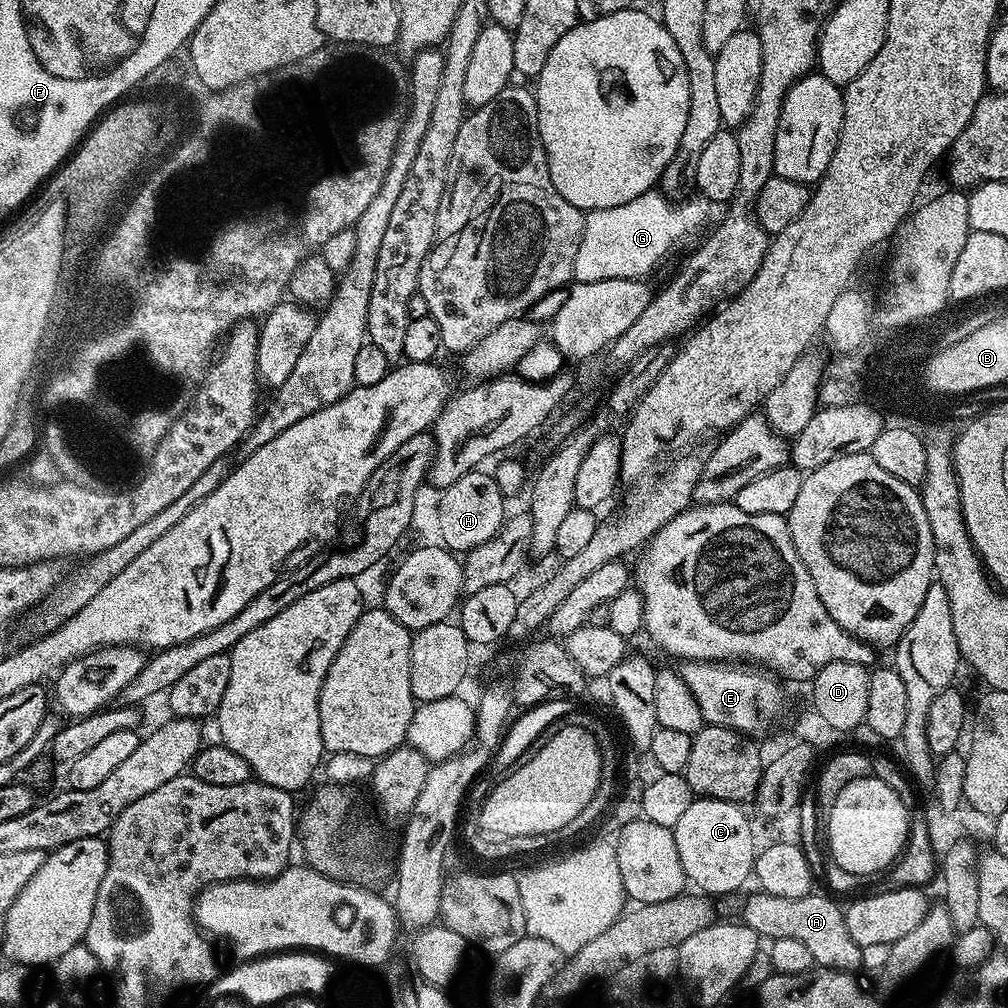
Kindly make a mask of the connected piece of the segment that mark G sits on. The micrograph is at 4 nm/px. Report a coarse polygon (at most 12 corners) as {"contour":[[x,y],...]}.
{"contour":[[663,192],[587,213],[573,277],[648,278],[707,222]]}

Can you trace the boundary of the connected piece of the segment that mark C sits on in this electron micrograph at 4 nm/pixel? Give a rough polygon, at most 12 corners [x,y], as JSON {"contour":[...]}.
{"contour":[[696,798],[672,829],[685,881],[709,897],[753,879],[740,804]]}

